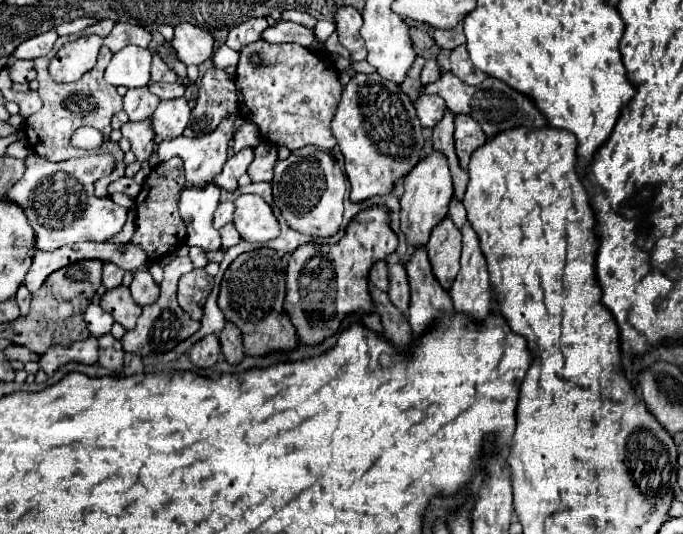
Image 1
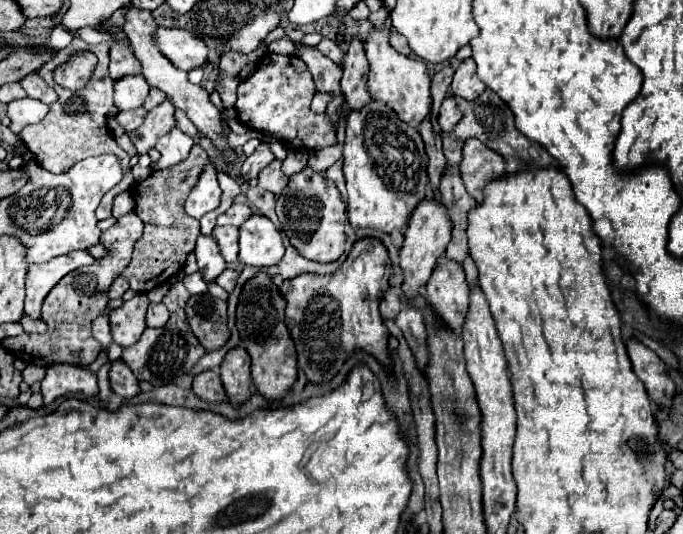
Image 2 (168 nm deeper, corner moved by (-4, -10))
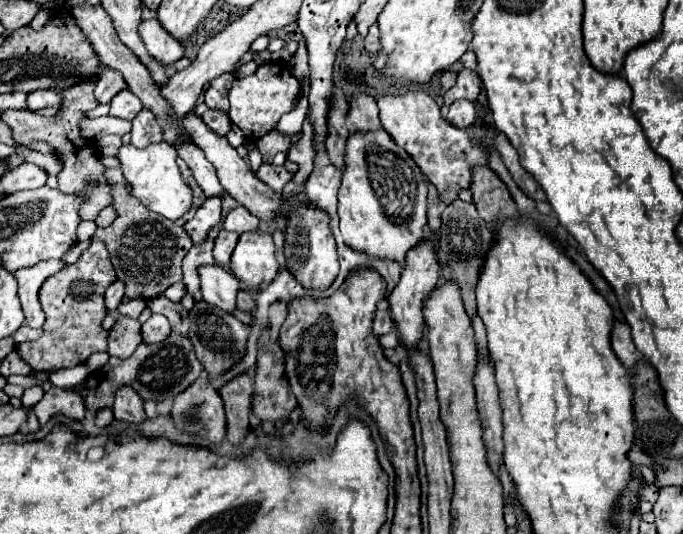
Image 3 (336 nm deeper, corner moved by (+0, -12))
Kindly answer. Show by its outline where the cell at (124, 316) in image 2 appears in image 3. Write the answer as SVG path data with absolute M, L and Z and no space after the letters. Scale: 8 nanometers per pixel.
M121 316L117 324L109 330L109 356L129 358L141 344L141 324L139 320Z

